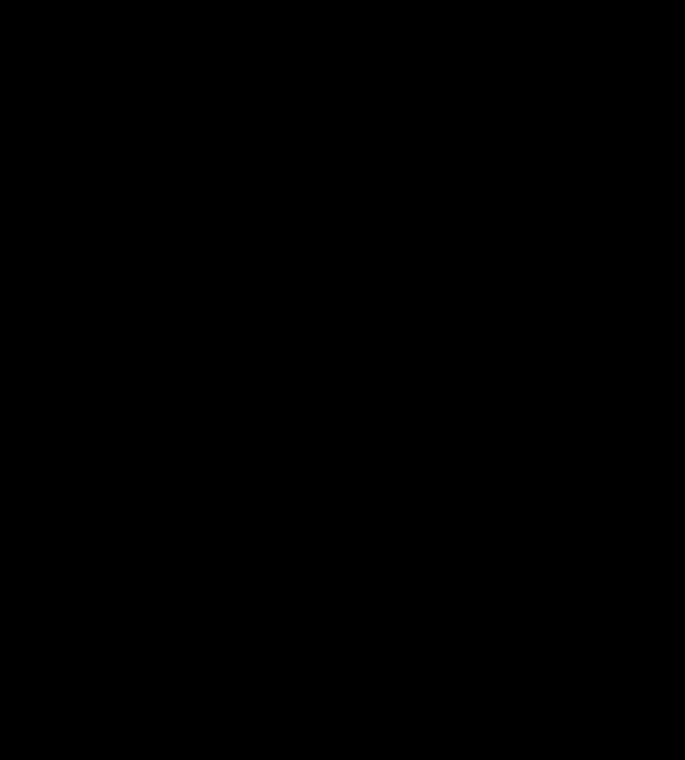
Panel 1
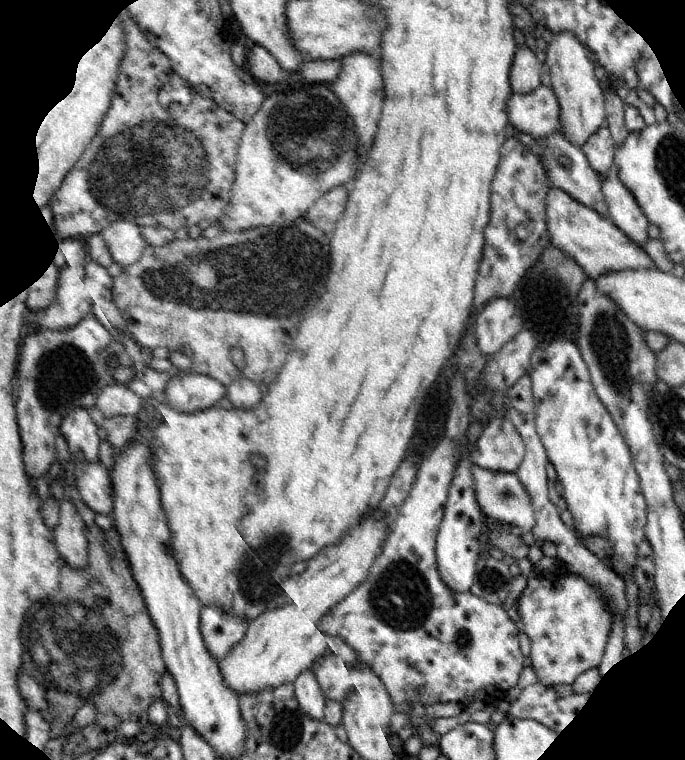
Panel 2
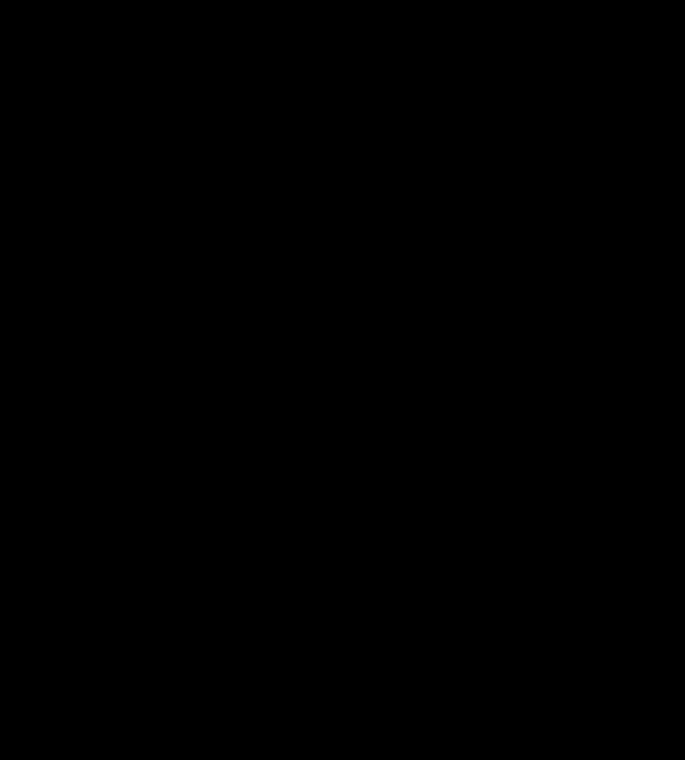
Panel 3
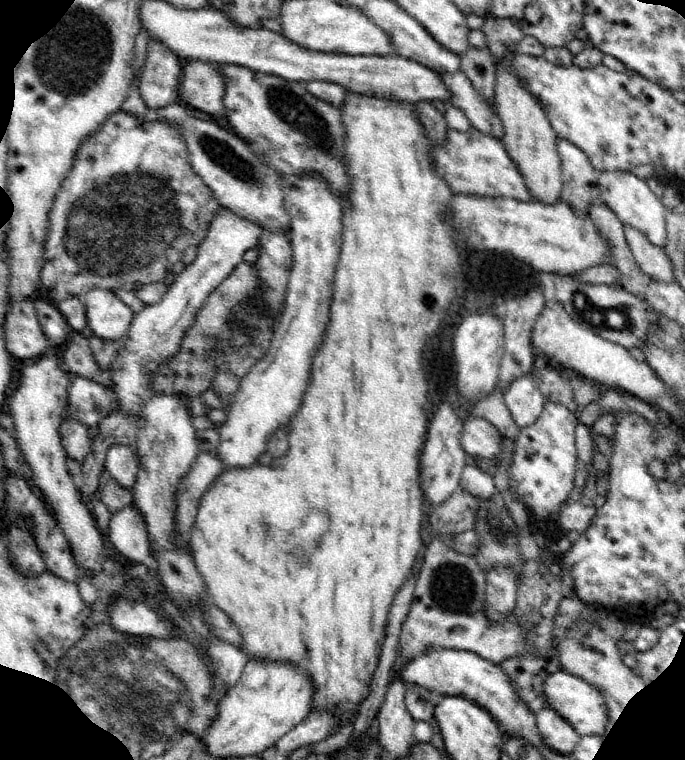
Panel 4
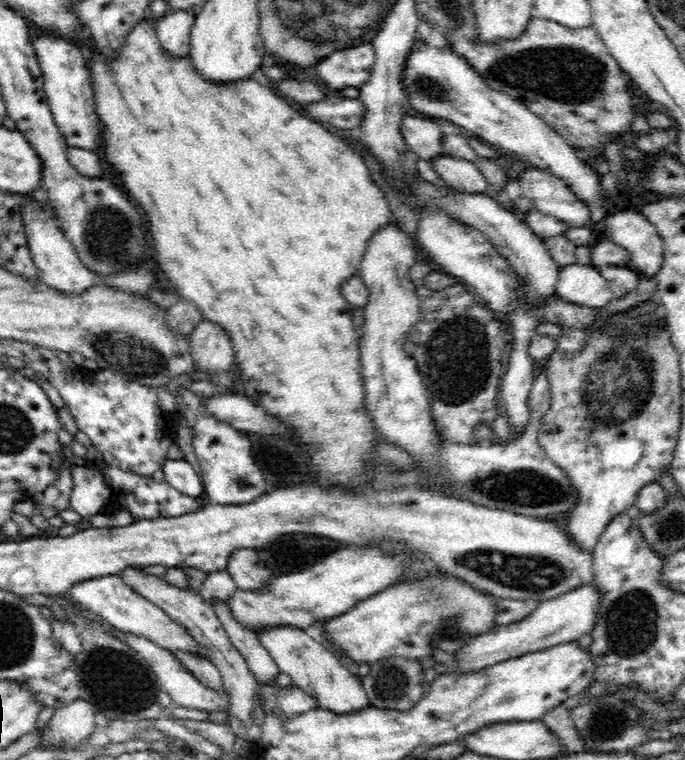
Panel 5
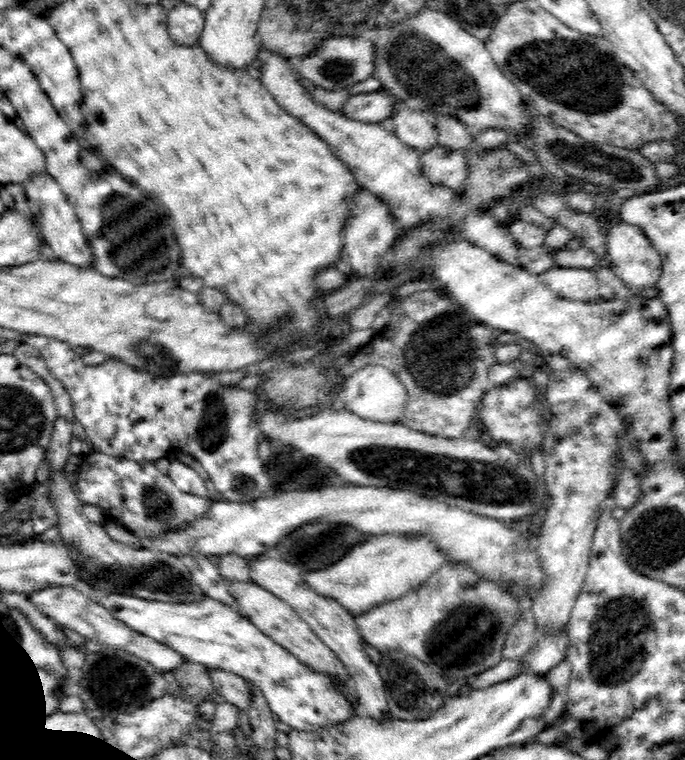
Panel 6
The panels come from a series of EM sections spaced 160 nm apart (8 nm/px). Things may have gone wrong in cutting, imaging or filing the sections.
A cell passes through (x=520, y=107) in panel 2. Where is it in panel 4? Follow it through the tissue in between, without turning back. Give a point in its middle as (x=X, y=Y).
(x=207, y=33)

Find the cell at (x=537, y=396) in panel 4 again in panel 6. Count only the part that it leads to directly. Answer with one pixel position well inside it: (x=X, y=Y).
(x=187, y=479)

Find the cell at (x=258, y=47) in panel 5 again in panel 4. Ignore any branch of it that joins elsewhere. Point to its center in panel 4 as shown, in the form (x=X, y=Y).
(x=265, y=704)

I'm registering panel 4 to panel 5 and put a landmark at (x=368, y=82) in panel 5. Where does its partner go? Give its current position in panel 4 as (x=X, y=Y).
(x=146, y=605)

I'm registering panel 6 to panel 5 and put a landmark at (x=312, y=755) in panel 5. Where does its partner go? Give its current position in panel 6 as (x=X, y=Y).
(x=328, y=755)

